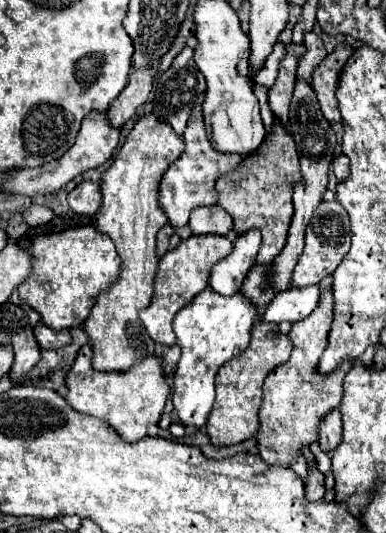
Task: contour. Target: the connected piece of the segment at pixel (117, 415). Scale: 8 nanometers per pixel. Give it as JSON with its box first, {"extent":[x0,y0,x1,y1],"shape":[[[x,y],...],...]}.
{"extent":[65,344,171,442],"shape":[[[85,344],[79,350],[77,360],[65,378],[69,388],[67,392],[69,404],[77,412],[109,422],[117,430],[117,434],[129,442],[137,442],[139,438],[145,438],[149,424],[159,422],[165,402],[171,394],[171,386],[163,374],[163,360],[159,356],[149,356],[135,362],[131,368],[123,372],[113,372],[113,370],[101,372],[101,370],[93,370],[91,356],[93,350],[89,344]]]}

